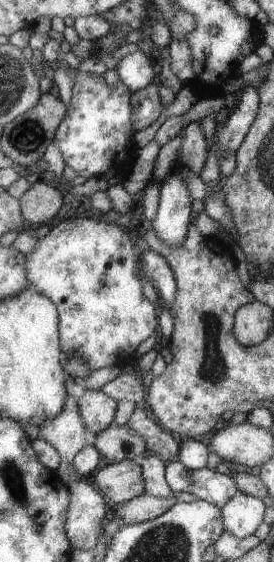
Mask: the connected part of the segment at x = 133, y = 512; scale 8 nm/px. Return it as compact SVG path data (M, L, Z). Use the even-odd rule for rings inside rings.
M146 491L143 495L128 501L125 505L119 505L117 511L111 513L110 518L120 517L123 522L120 527L146 522L162 516L177 502L177 495L171 494L171 497L162 498L152 496Z

